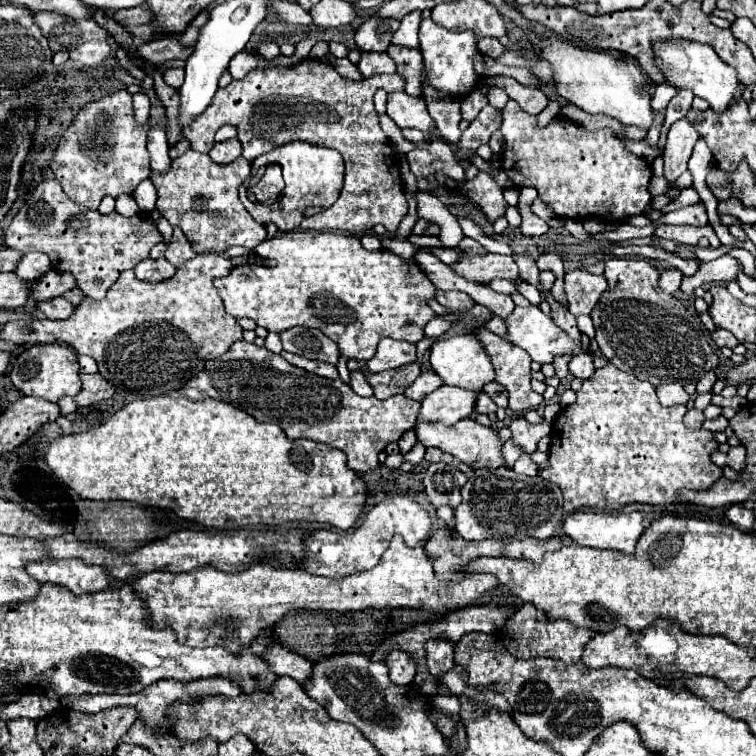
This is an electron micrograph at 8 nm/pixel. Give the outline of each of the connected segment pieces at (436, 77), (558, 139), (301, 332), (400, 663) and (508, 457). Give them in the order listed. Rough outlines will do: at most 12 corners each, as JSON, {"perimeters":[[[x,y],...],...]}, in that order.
{"perimeters":[[[431,18],[419,42],[433,88],[463,98],[477,86],[473,32]],[[507,102],[503,170],[559,218],[647,210],[651,164],[609,128]],[[295,326],[279,336],[283,350],[329,364],[337,344],[321,330]],[[393,648],[383,662],[397,686],[415,680],[415,660]],[[513,440],[503,446],[503,458],[513,466],[523,450]]]}

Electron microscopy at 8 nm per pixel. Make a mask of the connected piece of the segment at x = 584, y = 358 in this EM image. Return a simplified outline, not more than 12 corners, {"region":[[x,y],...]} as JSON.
{"region":[[579,352],[569,372],[581,380],[593,376],[593,356]]}

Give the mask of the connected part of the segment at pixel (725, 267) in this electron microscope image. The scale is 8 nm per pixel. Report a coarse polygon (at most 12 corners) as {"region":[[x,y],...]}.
{"region":[[731,256],[705,262],[683,276],[691,296],[703,284],[735,280],[739,262]]}

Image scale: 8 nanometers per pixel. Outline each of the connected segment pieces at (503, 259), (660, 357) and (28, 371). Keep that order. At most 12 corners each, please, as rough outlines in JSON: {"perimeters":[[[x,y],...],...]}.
{"perimeters":[[[511,256],[461,258],[453,270],[477,284],[517,278]],[[609,258],[591,312],[619,370],[695,384],[719,364],[647,260]],[[35,344],[11,364],[25,396],[57,402],[81,390],[77,352]]]}

